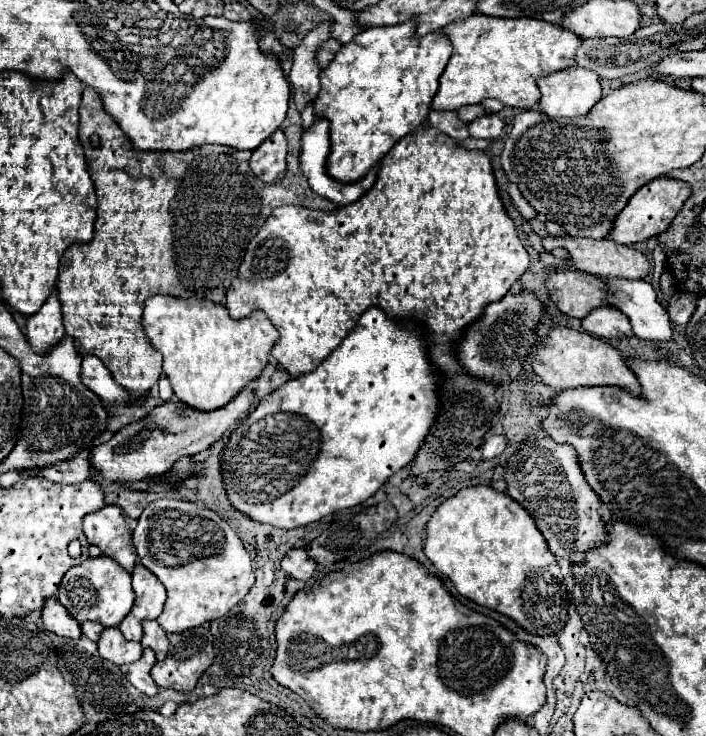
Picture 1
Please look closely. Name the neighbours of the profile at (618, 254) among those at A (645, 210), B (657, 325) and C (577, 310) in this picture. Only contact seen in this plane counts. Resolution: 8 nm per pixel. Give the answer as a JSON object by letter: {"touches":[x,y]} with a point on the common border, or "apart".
{"A":{"touches":[618,243]},"B":{"touches":[623,278]},"C":{"touches":[584,272]}}

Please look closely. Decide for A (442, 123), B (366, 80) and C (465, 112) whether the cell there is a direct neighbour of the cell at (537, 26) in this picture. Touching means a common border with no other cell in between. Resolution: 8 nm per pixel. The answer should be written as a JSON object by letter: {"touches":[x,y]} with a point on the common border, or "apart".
{"A":{"touches":[442,111]},"B":{"touches":[444,68]},"C":{"touches":[468,104]}}

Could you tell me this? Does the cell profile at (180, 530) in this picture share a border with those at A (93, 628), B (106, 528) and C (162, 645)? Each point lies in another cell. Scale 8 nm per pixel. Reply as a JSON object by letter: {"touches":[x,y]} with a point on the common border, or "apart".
{"A":"apart","B":{"touches":[134,547]},"C":{"touches":[160,626]}}

